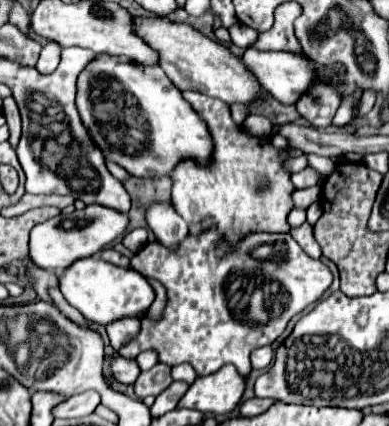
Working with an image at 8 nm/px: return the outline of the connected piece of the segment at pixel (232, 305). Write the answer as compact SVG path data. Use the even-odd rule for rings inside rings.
M210 229L198 237L186 237L178 253L170 253L164 245L158 245L158 241L146 243L130 263L134 271L142 273L144 277L158 279L168 289L168 305L164 309L164 317L158 323L148 321L146 313L138 317L142 321L142 331L138 339L122 347L120 355L136 359L140 351L156 349L160 363L170 367L178 363L190 363L198 375L214 373L220 367L232 363L242 377L248 377L252 371L250 353L258 347L272 345L284 333L286 323L294 315L302 313L308 305L316 303L332 285L330 269L322 261L306 257L290 233L258 233L246 237L244 243L238 243L226 251L226 245L218 243L216 231Z

